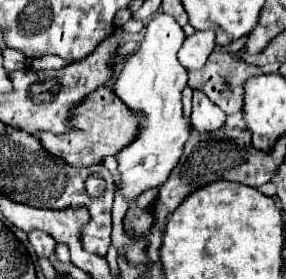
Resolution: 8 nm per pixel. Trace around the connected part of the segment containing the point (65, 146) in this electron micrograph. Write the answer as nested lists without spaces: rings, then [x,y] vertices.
[[[100,87],[96,93],[90,93],[76,109],[72,109],[72,129],[68,133],[36,133],[42,147],[62,157],[72,167],[90,167],[102,163],[106,155],[116,155],[126,145],[130,145],[140,127],[140,113],[132,113],[112,91],[112,87]]]

